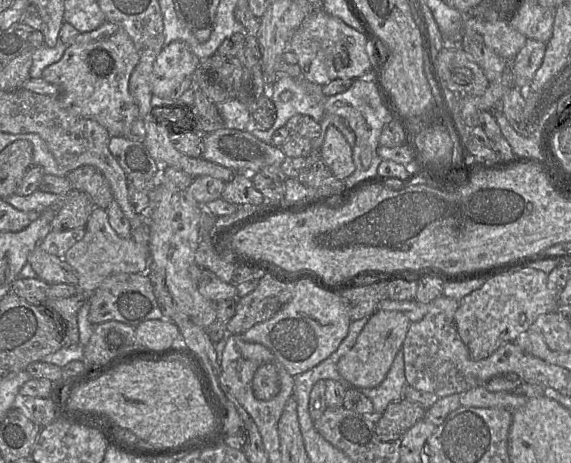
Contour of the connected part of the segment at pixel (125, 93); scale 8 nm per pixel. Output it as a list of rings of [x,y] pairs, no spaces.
[[[105,21],[100,27],[79,33],[62,58],[42,72],[42,78],[58,87],[61,106],[82,118],[101,124],[111,137],[130,137],[138,108],[129,91],[129,79],[139,62],[132,39],[119,25]]]

